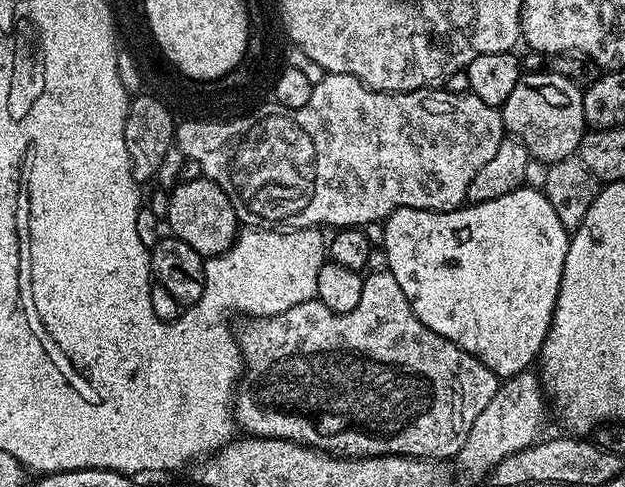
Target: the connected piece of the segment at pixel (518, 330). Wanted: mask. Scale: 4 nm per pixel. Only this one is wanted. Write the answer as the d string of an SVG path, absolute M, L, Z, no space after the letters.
M523 185L517 187L512 193L504 193L504 197L496 197L496 201L484 201L483 203L471 203L456 207L452 211L425 211L424 209L412 209L411 207L398 207L384 220L381 228L381 246L386 252L386 265L392 277L404 289L404 297L408 297L408 305L412 305L412 313L420 317L420 321L428 329L432 329L440 337L455 343L460 349L464 349L472 357L476 357L488 370L499 377L518 375L521 371L531 366L530 362L537 360L542 353L542 346L546 340L546 334L554 320L554 306L560 285L560 277L564 273L564 257L568 257L568 245L571 232L562 224L560 217L548 205L548 197L537 186Z

